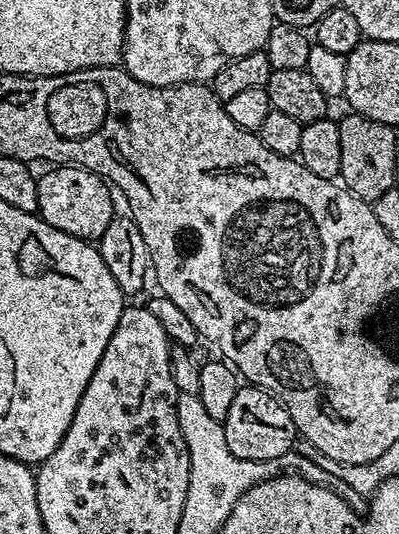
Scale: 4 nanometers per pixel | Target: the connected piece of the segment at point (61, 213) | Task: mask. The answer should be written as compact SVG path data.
M56 165L48 169L48 172L46 172L44 176L41 174L39 178L37 178L36 183L36 211L40 218L46 221L46 225L50 225L62 233L70 233L74 237L85 241L98 241L102 237L102 233L106 233L106 225L110 225L110 221L114 217L114 211L112 211L113 192L110 190L109 184L101 179L99 175L86 170L84 167Z

